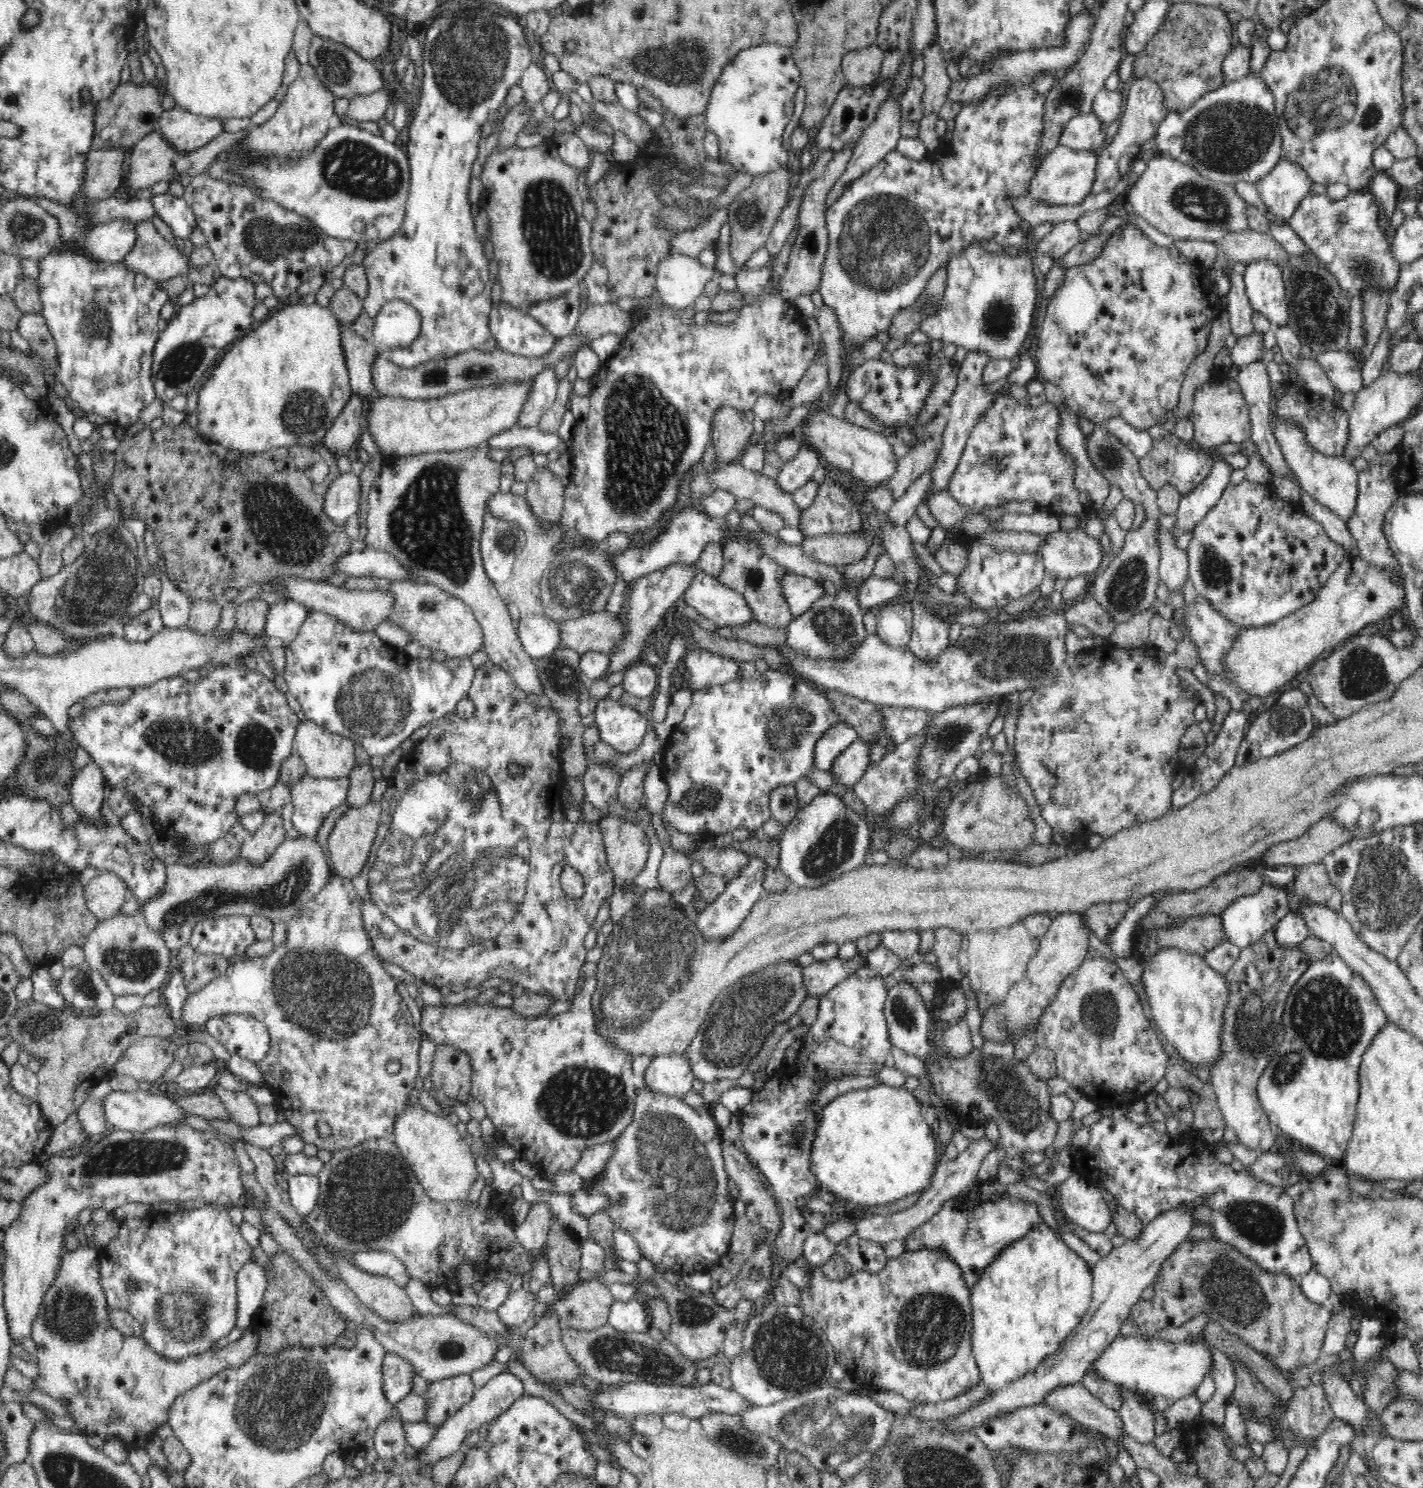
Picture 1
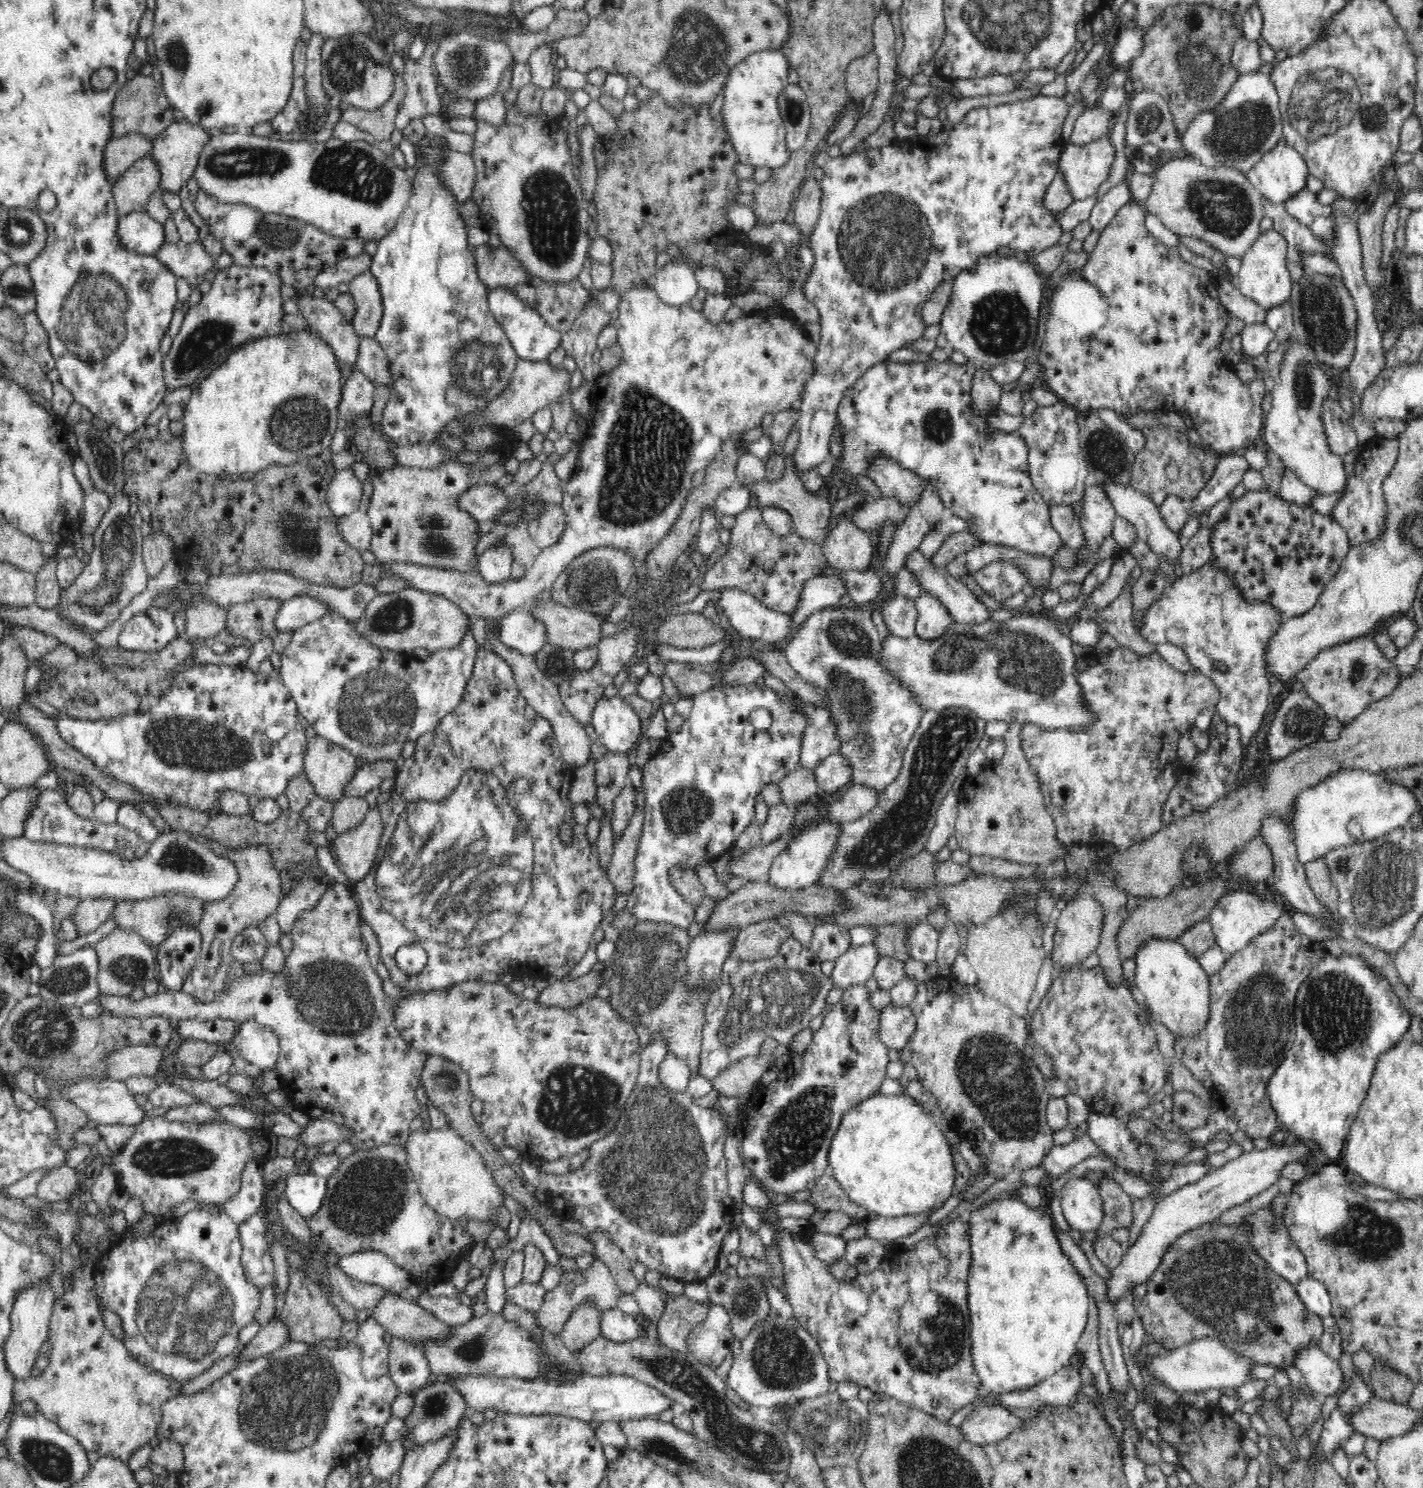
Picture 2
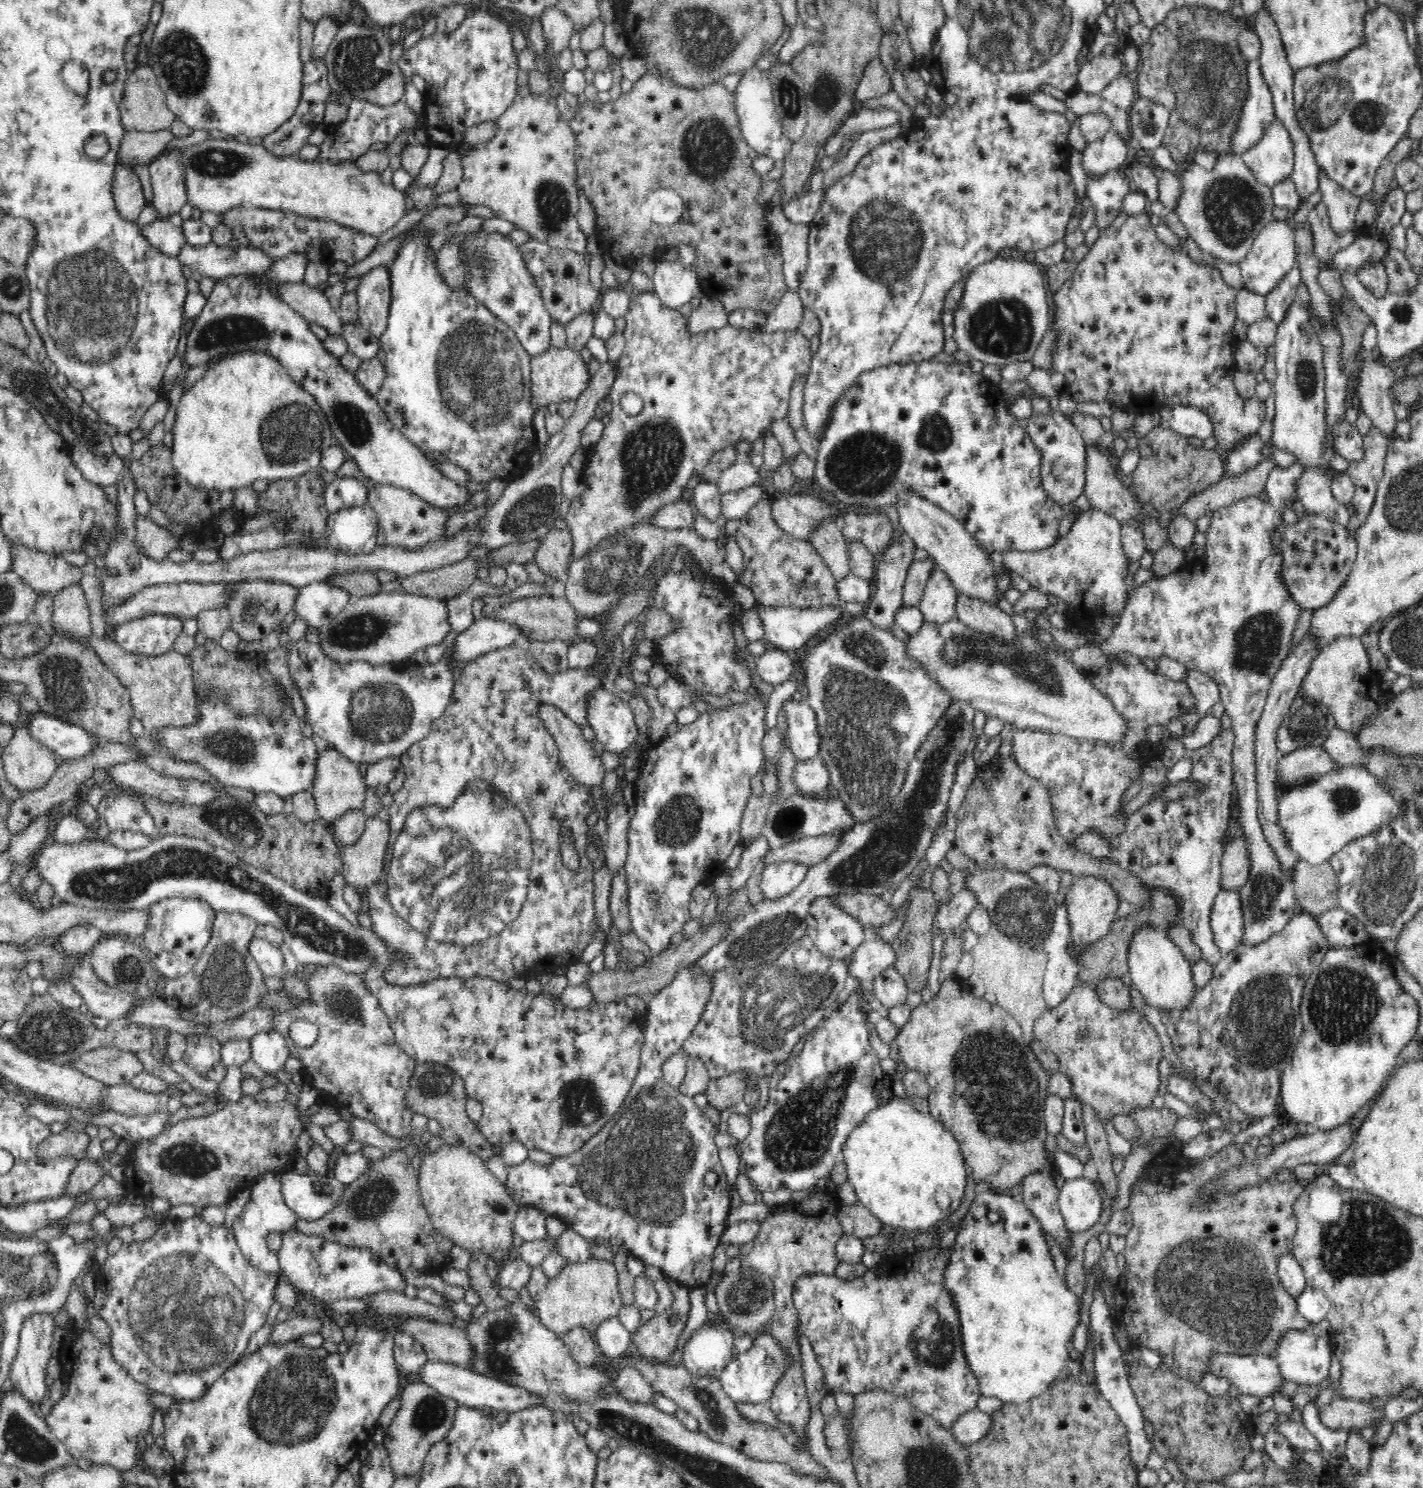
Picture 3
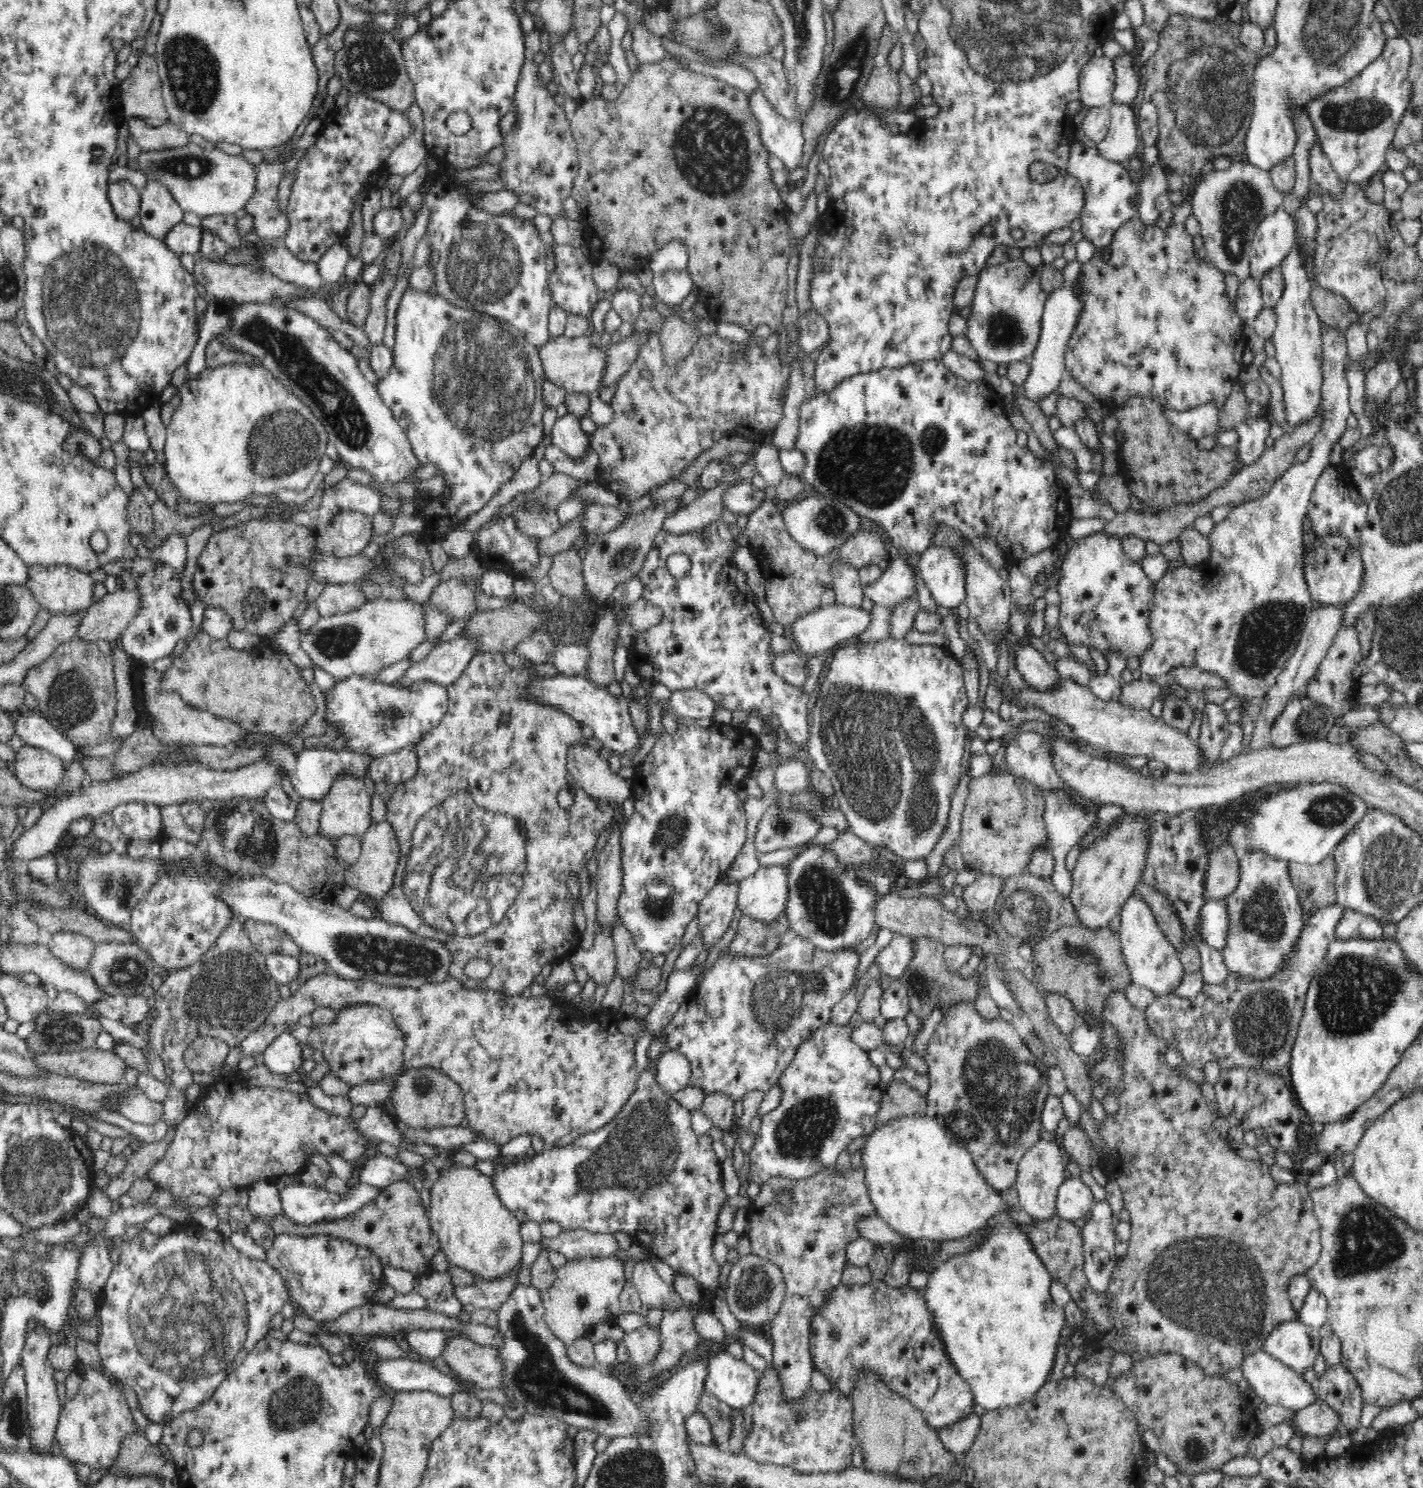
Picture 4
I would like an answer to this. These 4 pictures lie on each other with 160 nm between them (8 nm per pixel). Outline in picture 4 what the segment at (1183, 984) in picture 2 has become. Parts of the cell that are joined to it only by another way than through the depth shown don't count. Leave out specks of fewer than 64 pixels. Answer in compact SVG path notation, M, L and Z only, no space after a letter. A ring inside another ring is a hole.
M1132 893L1129 899L1123 904L1120 912L1120 934L1121 951L1123 958L1128 965L1131 982L1145 986L1157 997L1174 995L1185 970L1181 963L1181 957L1166 938L1162 929L1152 915L1152 909L1142 901L1138 895Z

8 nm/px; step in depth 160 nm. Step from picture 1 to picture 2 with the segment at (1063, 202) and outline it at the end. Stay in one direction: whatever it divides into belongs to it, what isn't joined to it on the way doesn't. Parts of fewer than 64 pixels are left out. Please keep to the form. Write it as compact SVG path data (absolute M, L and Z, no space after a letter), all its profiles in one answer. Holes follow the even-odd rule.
M1108 137L1082 146L1064 144L1058 171L1064 174L1066 185L1075 200L1096 196L1101 184L1109 178L1114 153L1114 146Z

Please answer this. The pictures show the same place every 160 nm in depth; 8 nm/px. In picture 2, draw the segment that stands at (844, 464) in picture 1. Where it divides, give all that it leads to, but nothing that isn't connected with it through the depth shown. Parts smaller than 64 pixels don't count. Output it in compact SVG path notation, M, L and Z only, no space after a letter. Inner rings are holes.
M880 454L869 460L866 476L878 486L883 496L895 498L903 506L912 508L920 500L923 482L918 475L900 467L896 460Z

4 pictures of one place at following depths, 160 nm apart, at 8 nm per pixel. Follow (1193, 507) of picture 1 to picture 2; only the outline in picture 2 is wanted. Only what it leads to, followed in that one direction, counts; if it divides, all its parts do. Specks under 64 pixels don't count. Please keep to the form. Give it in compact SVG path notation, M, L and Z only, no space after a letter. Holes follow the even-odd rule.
M1240 453L1225 454L1220 457L1212 478L1206 482L1206 486L1194 497L1195 514L1190 518L1200 518L1201 512L1210 509L1217 502L1230 495L1233 488L1242 482L1243 474L1250 469L1250 464Z

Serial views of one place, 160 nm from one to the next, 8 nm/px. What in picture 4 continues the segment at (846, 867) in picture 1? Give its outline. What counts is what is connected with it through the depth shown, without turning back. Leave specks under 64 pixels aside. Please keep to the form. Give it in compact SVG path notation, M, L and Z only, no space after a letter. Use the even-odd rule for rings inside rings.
M782 865L761 866L752 876L738 883L737 907L743 916L755 918L758 922L774 922L786 908L789 882L787 867Z

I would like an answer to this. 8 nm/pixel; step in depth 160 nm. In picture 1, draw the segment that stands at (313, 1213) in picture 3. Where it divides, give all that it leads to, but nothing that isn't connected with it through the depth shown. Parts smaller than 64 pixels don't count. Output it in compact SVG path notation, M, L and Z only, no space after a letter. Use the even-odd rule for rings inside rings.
M306 1174L286 1177L284 1187L289 1195L291 1206L294 1206L302 1218L308 1217L319 1200L319 1178Z

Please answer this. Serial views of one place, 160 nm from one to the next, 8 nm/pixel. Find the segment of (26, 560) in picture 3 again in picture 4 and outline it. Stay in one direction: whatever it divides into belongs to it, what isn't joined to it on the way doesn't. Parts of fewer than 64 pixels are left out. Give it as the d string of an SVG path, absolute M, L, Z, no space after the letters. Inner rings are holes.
M41 564L28 565L28 580L26 586L41 606L54 614L80 614L93 605L94 586L96 582L89 573L82 572L65 564L42 566Z

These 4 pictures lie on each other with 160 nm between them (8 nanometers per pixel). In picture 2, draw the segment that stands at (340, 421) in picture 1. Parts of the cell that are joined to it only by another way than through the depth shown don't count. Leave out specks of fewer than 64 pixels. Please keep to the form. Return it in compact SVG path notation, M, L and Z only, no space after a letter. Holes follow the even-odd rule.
M357 368L348 380L343 381L341 401L337 412L343 418L349 430L351 420L362 415L368 416L374 404L375 386L364 373Z

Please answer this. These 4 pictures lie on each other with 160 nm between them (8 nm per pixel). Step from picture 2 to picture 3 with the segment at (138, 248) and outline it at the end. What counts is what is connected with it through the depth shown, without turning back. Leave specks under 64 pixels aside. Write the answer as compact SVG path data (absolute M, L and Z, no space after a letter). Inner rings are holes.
M174 214L164 219L144 226L140 233L160 253L170 257L178 257L187 244L183 230L183 220L180 214Z

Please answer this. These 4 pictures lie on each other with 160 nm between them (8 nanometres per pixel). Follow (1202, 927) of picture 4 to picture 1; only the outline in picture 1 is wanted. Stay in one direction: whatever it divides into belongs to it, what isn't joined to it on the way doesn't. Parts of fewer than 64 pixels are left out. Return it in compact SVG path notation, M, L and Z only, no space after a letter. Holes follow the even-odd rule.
M1265 880L1258 891L1250 891L1250 894L1238 897L1219 912L1226 939L1241 950L1256 943L1290 912L1289 896L1289 888L1275 887Z

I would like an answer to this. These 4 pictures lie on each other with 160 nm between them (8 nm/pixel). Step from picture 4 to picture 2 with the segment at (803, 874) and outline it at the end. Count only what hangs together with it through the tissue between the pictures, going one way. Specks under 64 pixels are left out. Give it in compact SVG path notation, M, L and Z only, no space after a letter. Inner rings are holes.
M818 925L813 935L811 949L822 961L835 961L851 948L851 934L842 926Z

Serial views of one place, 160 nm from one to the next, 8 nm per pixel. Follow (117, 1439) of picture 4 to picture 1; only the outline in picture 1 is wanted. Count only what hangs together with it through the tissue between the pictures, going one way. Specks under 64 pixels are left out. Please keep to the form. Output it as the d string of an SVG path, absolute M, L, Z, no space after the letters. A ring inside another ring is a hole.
M79 1246L69 1253L65 1252L61 1261L48 1296L44 1296L40 1312L32 1320L30 1336L36 1342L34 1353L39 1364L39 1372L33 1382L38 1392L61 1400L62 1406L86 1437L100 1436L106 1441L110 1436L117 1436L131 1447L143 1444L161 1425L168 1423L169 1412L176 1398L226 1368L242 1366L256 1352L256 1334L244 1330L242 1337L232 1347L206 1350L180 1359L164 1358L156 1354L142 1338L122 1335L112 1327L108 1317L110 1308L99 1272L98 1250L94 1246Z

